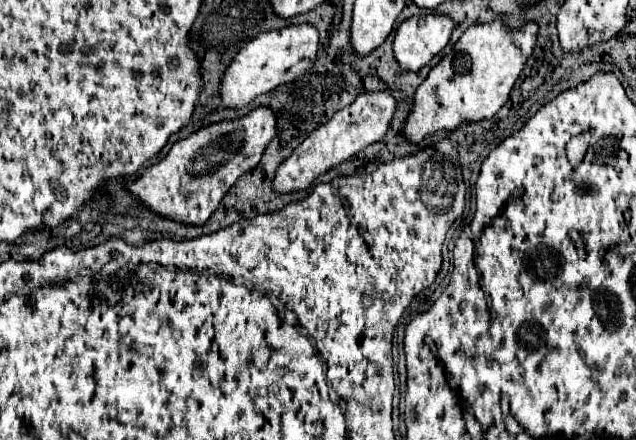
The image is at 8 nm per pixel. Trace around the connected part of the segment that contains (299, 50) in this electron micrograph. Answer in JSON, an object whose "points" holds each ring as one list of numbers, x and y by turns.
{"points":[[310,23,290,25,284,29,260,33,254,41,246,43,238,51,234,61,228,65,228,71,224,73,224,81,220,87,224,107,240,109,248,105,258,95,280,87,282,75,284,75,284,83,290,83,290,81,303,77,310,64,315,62,318,47,320,47,320,33]]}

